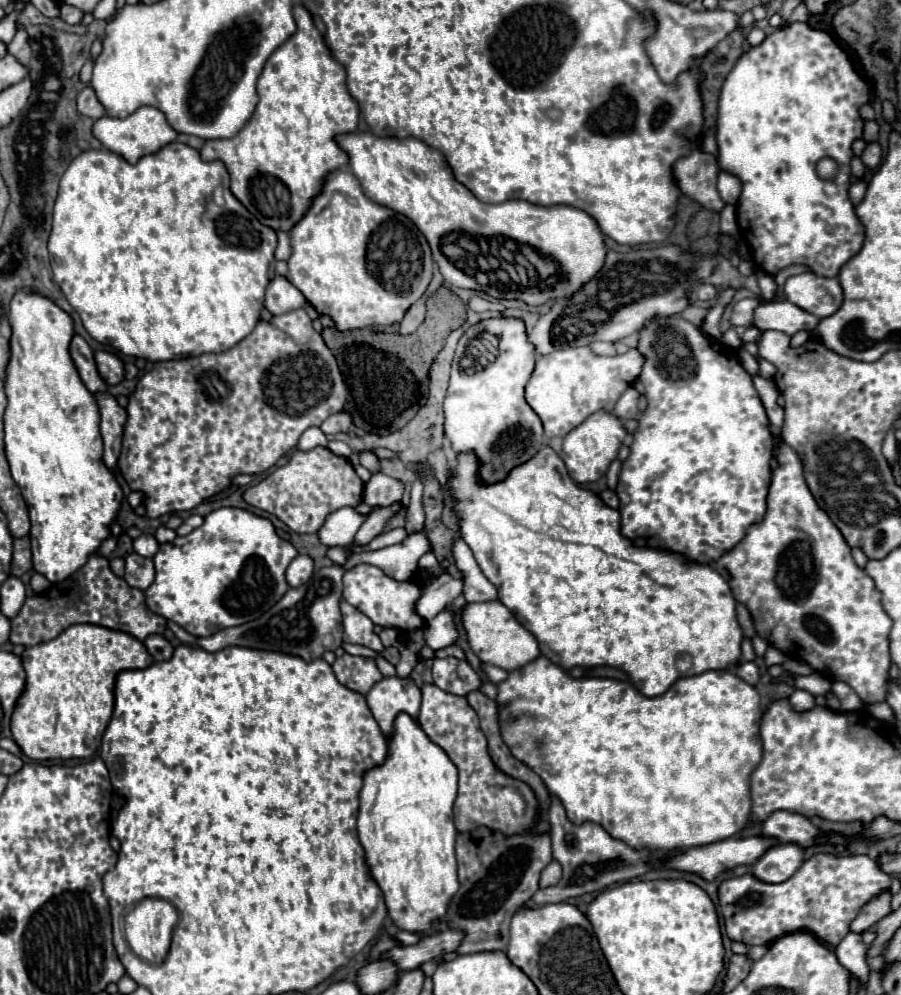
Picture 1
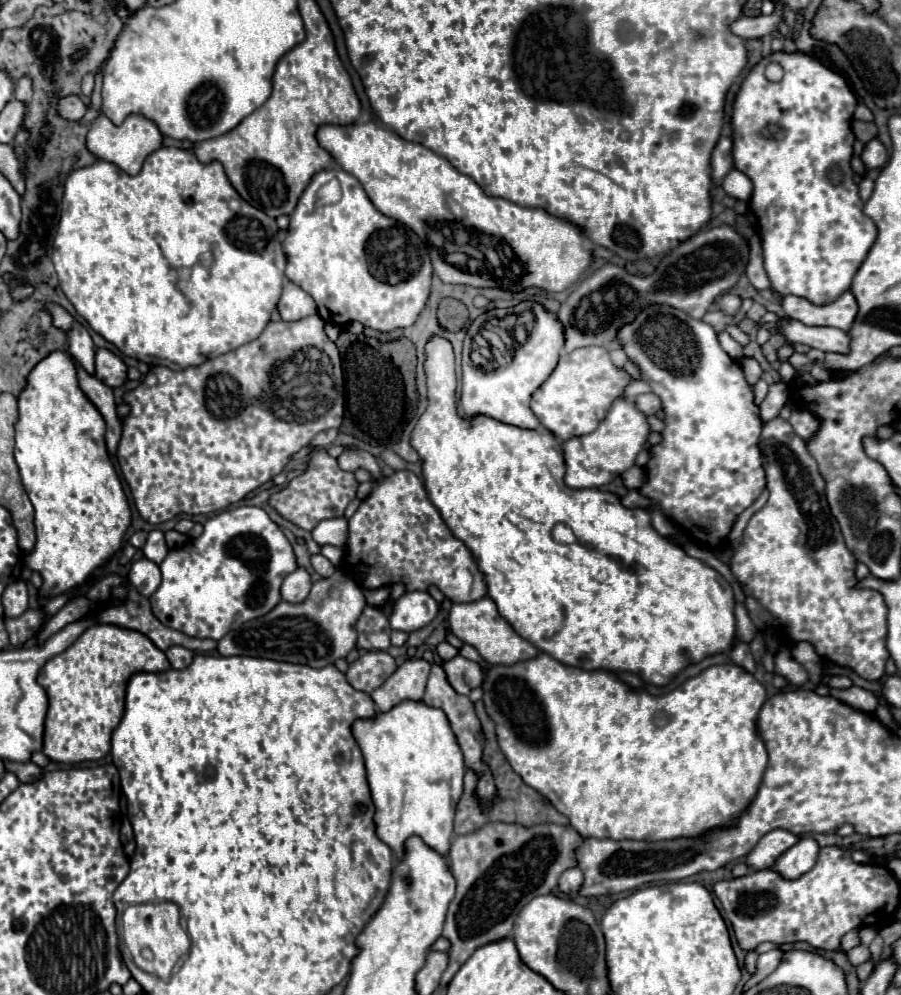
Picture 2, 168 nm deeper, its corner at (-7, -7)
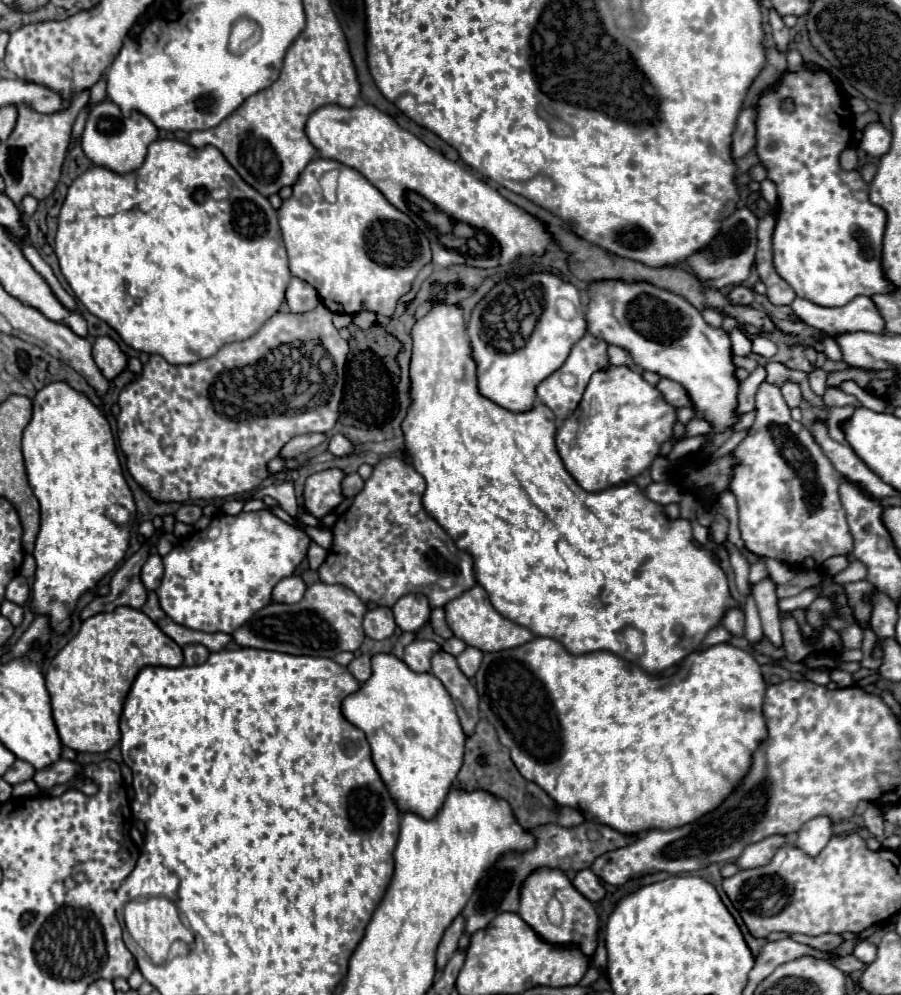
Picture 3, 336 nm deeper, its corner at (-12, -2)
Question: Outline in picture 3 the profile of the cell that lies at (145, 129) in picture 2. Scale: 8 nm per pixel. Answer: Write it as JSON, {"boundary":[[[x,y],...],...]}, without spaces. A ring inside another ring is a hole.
{"boundary":[[[102,101],[88,113],[86,127],[80,139],[80,147],[84,155],[104,169],[112,169],[114,173],[132,173],[132,169],[138,169],[144,163],[144,153],[152,141],[156,141],[158,129],[144,117],[142,113],[132,113],[128,119],[124,119],[118,111],[118,105],[112,101]]]}

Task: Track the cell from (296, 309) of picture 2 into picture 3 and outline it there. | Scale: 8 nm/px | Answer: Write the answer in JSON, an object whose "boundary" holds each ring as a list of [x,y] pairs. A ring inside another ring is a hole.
{"boundary":[[[292,277],[288,291],[286,291],[286,303],[292,313],[306,313],[306,311],[318,307],[320,297],[318,297],[316,289],[312,289],[312,285],[308,285],[306,281],[302,281],[298,277]]]}

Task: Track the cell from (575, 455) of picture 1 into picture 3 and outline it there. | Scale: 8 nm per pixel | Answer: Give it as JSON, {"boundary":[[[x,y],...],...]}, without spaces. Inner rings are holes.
{"boundary":[[[610,365],[592,373],[580,405],[556,429],[556,449],[578,485],[582,485],[586,491],[604,491],[608,487],[626,483],[648,469],[654,457],[658,457],[660,445],[672,439],[674,423],[676,407],[664,401],[660,391],[642,377],[642,371],[634,371],[626,365]]]}

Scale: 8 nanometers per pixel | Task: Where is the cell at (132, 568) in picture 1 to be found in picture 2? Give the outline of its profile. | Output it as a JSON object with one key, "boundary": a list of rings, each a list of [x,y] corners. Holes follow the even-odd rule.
{"boundary":[[[141,558],[131,566],[131,572],[127,578],[143,596],[151,596],[161,584],[161,570],[155,562]]]}

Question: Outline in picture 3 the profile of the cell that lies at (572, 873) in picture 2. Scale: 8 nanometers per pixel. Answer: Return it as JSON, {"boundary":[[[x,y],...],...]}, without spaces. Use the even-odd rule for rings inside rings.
{"boundary":[[[590,869],[578,871],[576,877],[572,879],[572,883],[574,883],[574,887],[576,887],[586,899],[590,899],[592,903],[604,899],[604,895],[606,895],[606,889],[604,889],[602,881],[600,881]]]}

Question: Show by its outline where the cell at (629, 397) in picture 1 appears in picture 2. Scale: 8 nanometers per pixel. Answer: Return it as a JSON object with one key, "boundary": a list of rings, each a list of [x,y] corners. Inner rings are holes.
{"boundary":[[[641,394],[637,396],[635,400],[635,406],[639,412],[643,412],[645,416],[651,416],[651,414],[657,414],[657,410],[661,410],[661,402],[655,394]]]}

